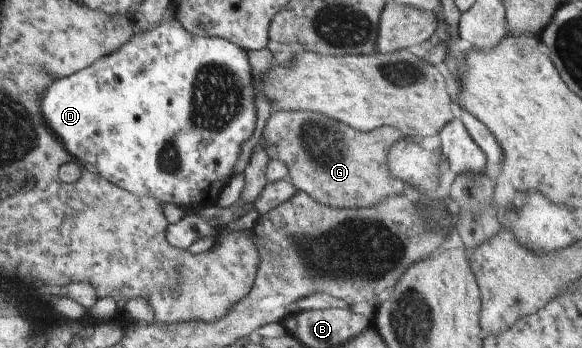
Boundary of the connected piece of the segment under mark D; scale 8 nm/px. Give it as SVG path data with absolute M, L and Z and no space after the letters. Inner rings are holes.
M163 19L157 26L137 33L133 38L115 50L109 56L99 58L95 64L74 72L72 75L57 78L45 90L41 104L41 112L47 126L58 135L64 147L82 165L89 162L103 178L115 183L115 186L136 194L139 198L154 198L162 203L177 204L187 210L215 205L220 192L227 186L235 172L235 164L239 162L239 150L243 150L243 142L247 142L255 132L257 122L257 108L255 108L255 88L257 78L254 76L253 66L249 62L249 51L237 42L229 42L227 38L211 38L191 36L180 22Z

